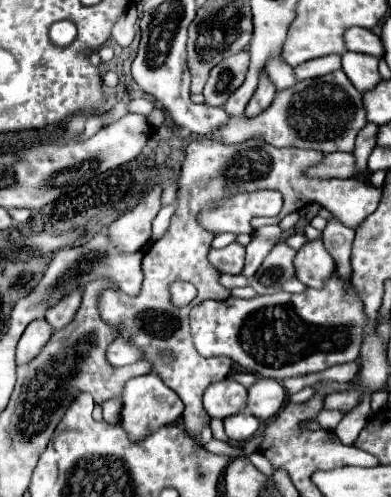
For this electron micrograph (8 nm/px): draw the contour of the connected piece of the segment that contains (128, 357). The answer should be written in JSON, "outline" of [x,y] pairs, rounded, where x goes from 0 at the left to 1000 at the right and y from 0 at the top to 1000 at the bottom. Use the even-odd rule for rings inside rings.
{"outline":[[[297,678],[271,702],[271,722],[281,726],[286,738],[302,738],[302,734],[327,734],[353,726],[358,714],[353,714],[353,702],[332,694],[332,686],[322,686],[317,678]]]}

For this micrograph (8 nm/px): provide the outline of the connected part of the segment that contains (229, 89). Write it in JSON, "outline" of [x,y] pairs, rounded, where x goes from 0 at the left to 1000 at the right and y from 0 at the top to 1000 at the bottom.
{"outline":[[[614,103],[593,115],[568,119],[537,147],[537,159],[522,175],[527,211],[568,215],[578,199],[624,167],[629,143],[639,131],[639,107]]]}

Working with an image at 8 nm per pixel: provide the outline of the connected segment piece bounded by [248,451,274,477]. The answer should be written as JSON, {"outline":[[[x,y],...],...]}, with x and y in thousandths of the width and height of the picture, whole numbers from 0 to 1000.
{"outline":[[[655,907],[655,911],[639,911],[639,915],[634,915],[634,924],[639,924],[639,928],[645,928],[645,932],[650,932],[650,936],[655,936],[655,940],[660,940],[660,944],[675,952],[675,956],[696,960],[701,944],[696,944],[691,928],[685,928],[685,924],[680,924],[670,911],[660,911],[660,907]]]}

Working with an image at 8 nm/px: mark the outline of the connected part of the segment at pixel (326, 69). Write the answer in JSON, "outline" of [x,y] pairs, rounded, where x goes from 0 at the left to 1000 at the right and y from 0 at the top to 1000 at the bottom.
{"outline":[[[834,111],[834,115],[813,115],[813,119],[793,119],[762,135],[752,135],[752,151],[762,163],[772,159],[803,159],[803,155],[824,155],[839,151],[844,143],[870,139],[870,111]]]}

